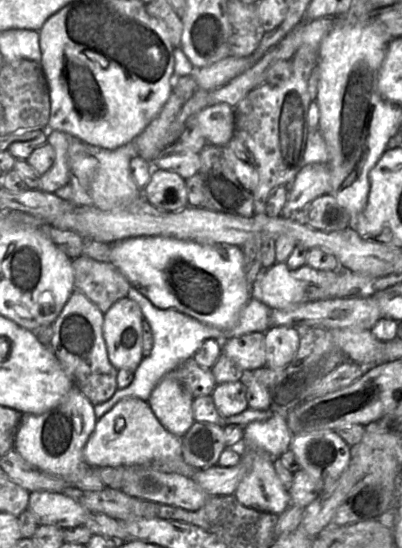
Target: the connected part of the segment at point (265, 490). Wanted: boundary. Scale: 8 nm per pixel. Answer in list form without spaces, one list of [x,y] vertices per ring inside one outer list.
[[[250,452],[249,470],[234,496],[244,506],[280,515],[290,505],[289,491],[274,468],[274,457],[265,452]]]

